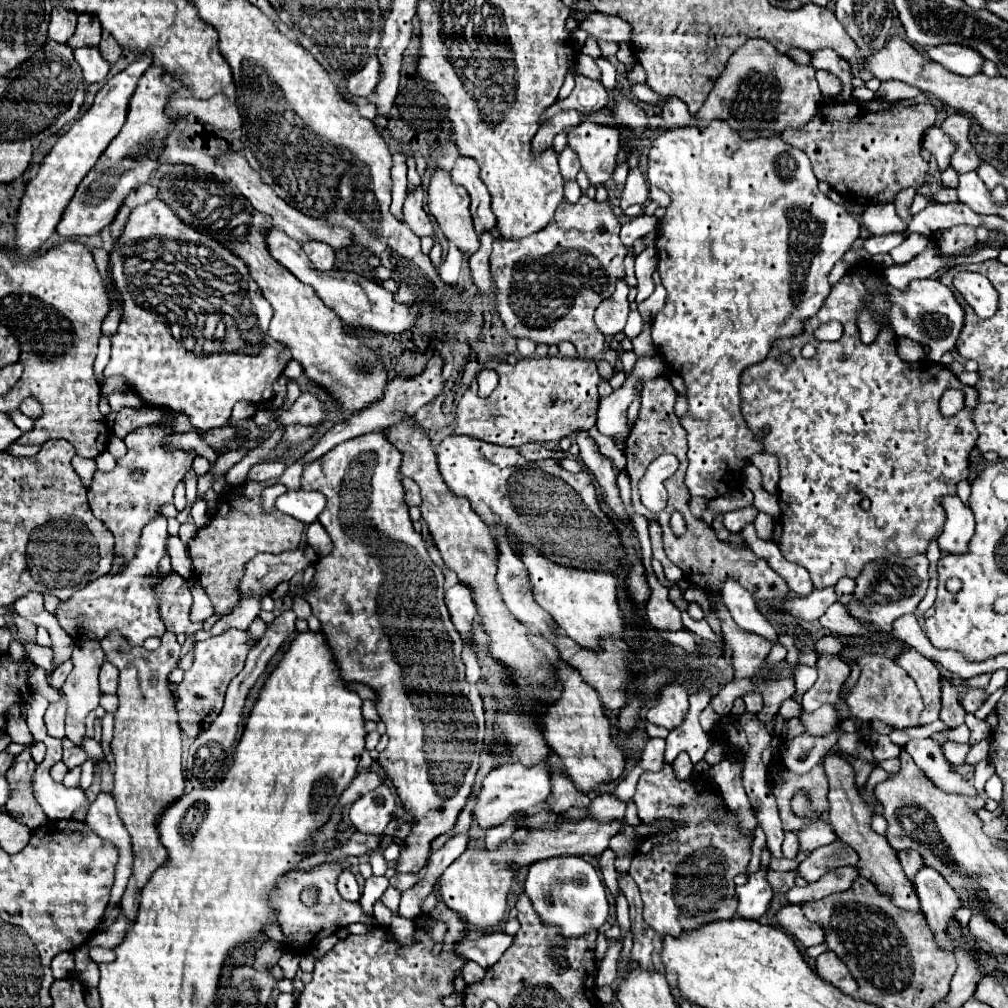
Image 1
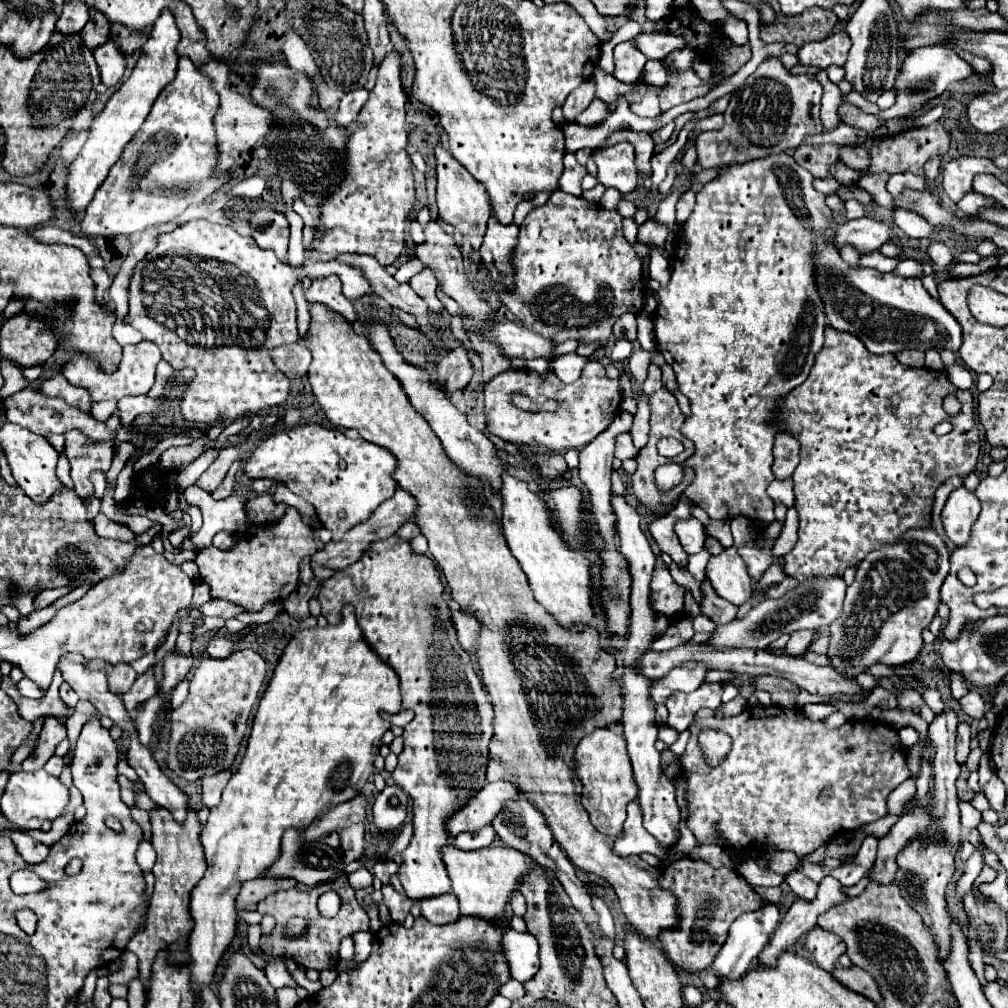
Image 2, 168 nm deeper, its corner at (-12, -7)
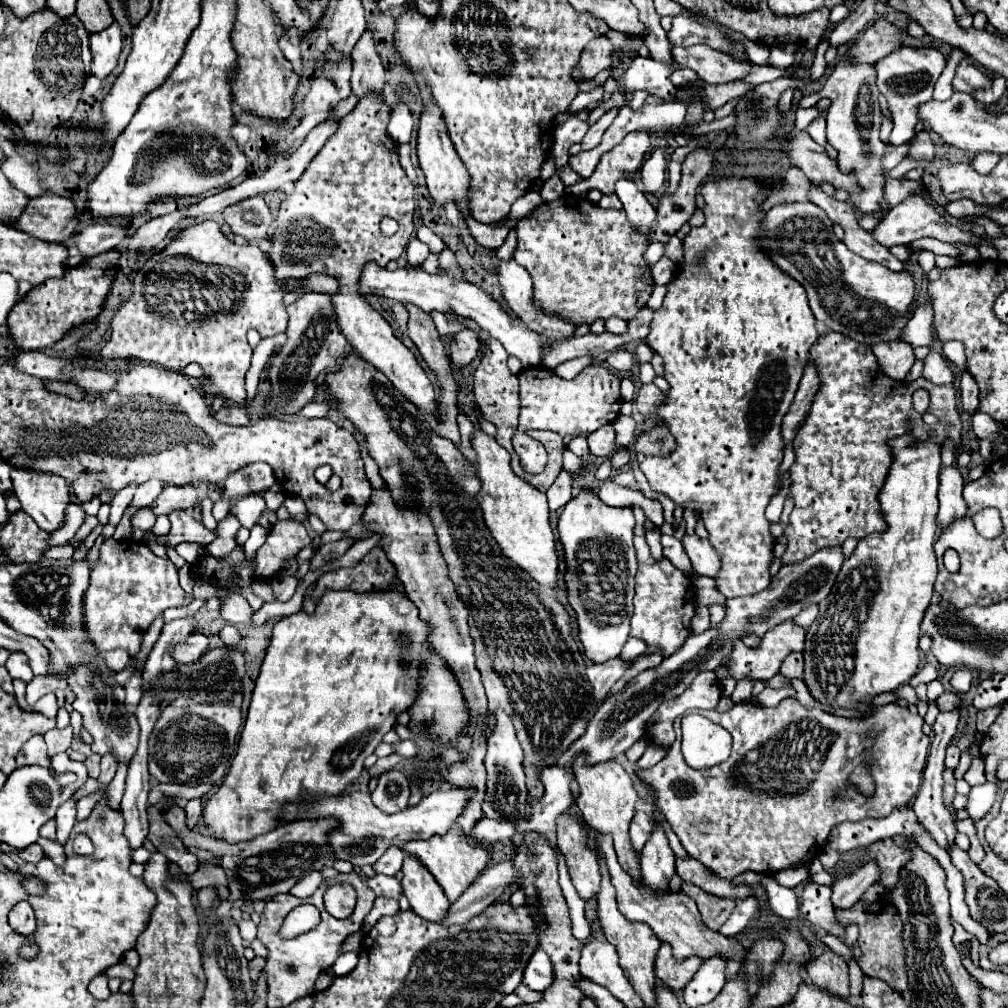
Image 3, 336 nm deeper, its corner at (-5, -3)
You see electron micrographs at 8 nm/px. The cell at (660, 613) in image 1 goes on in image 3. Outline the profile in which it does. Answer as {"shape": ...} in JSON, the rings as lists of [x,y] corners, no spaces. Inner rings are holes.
{"shape":[[[699,605],[691,625],[693,625],[693,633],[703,633],[703,631],[707,631],[707,629],[709,629],[709,609],[703,607],[703,605]]]}

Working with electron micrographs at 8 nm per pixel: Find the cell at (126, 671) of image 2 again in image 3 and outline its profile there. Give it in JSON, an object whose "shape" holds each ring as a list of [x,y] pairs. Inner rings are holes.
{"shape":[[[115,649],[115,651],[107,651],[105,653],[105,661],[107,661],[107,665],[113,669],[113,671],[121,671],[121,669],[125,669],[125,665],[129,663],[129,653],[127,651],[123,651],[123,649]]]}

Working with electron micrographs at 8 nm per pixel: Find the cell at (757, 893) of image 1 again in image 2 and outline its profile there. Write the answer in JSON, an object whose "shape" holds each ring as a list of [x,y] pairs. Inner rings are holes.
{"shape":[[[766,903],[758,911],[744,913],[742,917],[738,917],[738,921],[734,921],[734,925],[730,927],[730,937],[726,939],[724,949],[718,953],[718,957],[714,959],[714,965],[710,965],[708,975],[704,977],[704,987],[712,991],[718,985],[718,977],[734,979],[734,977],[740,977],[746,969],[750,969],[754,957],[758,957],[762,953],[762,949],[768,943],[770,935],[778,927],[778,921],[780,921],[780,911],[774,903]]]}

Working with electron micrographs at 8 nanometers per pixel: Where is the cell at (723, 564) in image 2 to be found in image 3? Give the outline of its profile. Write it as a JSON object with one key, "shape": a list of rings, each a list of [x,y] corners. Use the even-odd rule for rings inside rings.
{"shape":[[[683,535],[681,543],[691,559],[693,569],[699,575],[715,577],[715,573],[719,573],[719,555],[715,553],[715,549],[707,539],[701,539],[697,535]]]}

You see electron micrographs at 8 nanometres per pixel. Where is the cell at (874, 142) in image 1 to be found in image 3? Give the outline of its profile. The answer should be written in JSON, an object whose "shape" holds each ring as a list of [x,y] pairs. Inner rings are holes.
{"shape":[[[921,131],[921,133],[917,133],[917,135],[911,139],[909,157],[933,161],[933,157],[935,157],[935,145],[933,145],[933,139],[931,139],[929,131]]]}

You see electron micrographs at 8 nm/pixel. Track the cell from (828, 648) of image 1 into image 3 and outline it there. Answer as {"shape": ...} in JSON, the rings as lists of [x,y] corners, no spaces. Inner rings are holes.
{"shape":[[[791,653],[791,655],[783,661],[779,673],[781,673],[783,677],[787,677],[787,679],[801,677],[801,675],[803,675],[803,655],[801,655],[801,653]]]}

